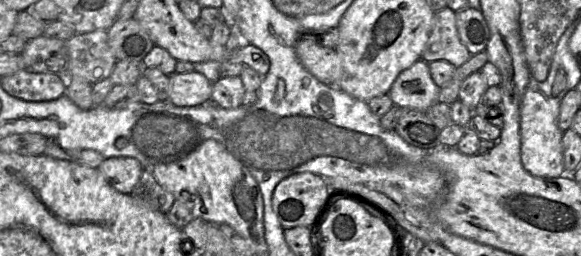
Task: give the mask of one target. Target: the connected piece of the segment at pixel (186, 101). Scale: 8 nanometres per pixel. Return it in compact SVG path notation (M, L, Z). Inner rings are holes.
M190 73L169 76L168 101L179 107L193 107L212 101L213 83L203 74Z

